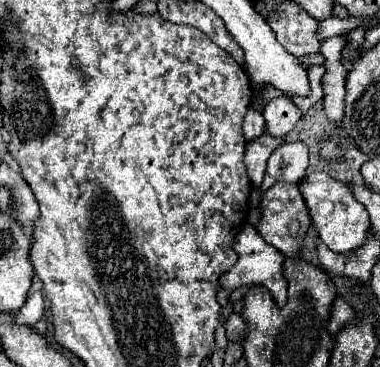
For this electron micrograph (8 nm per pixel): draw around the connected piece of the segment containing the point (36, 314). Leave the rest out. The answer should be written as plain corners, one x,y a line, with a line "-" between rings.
30,291
26,305
16,313
16,325
34,325
44,315
44,297
40,291

